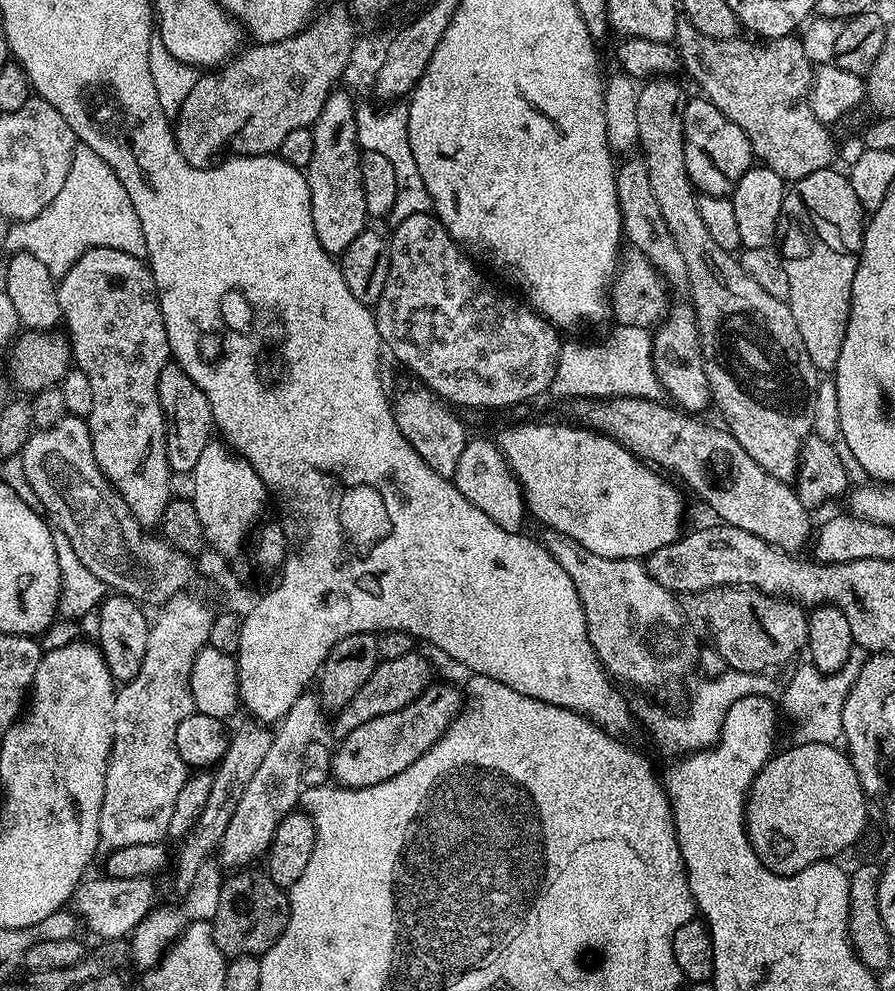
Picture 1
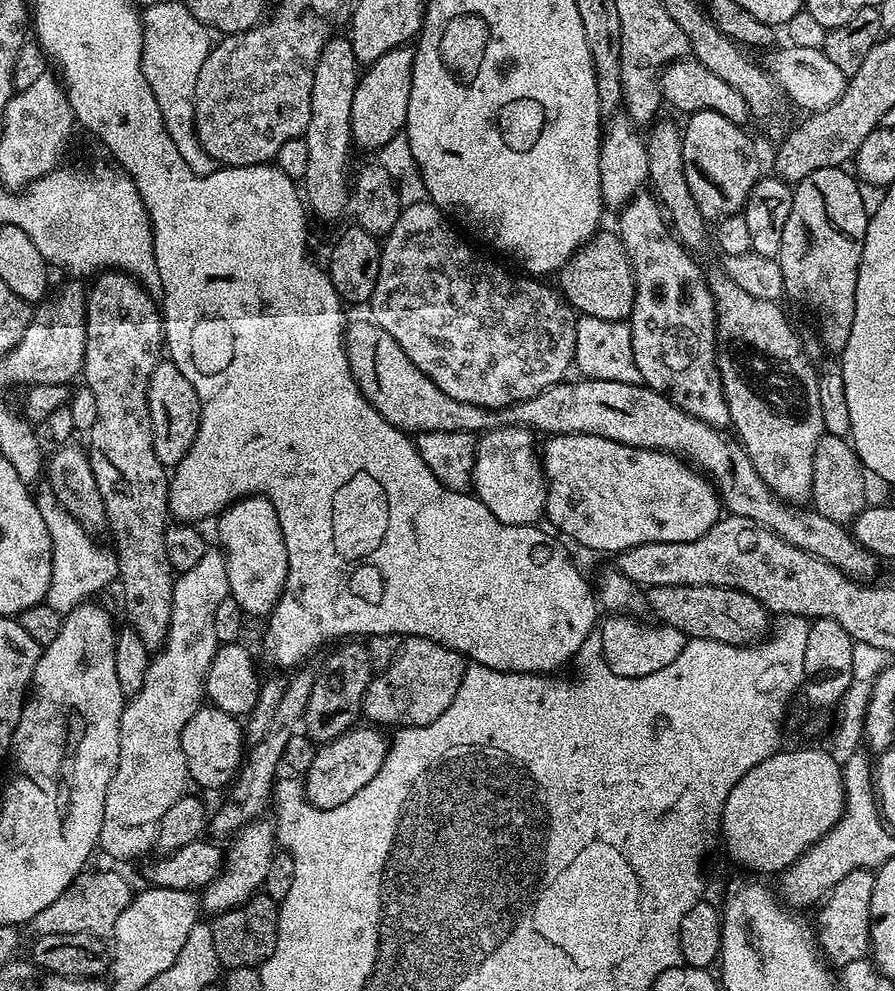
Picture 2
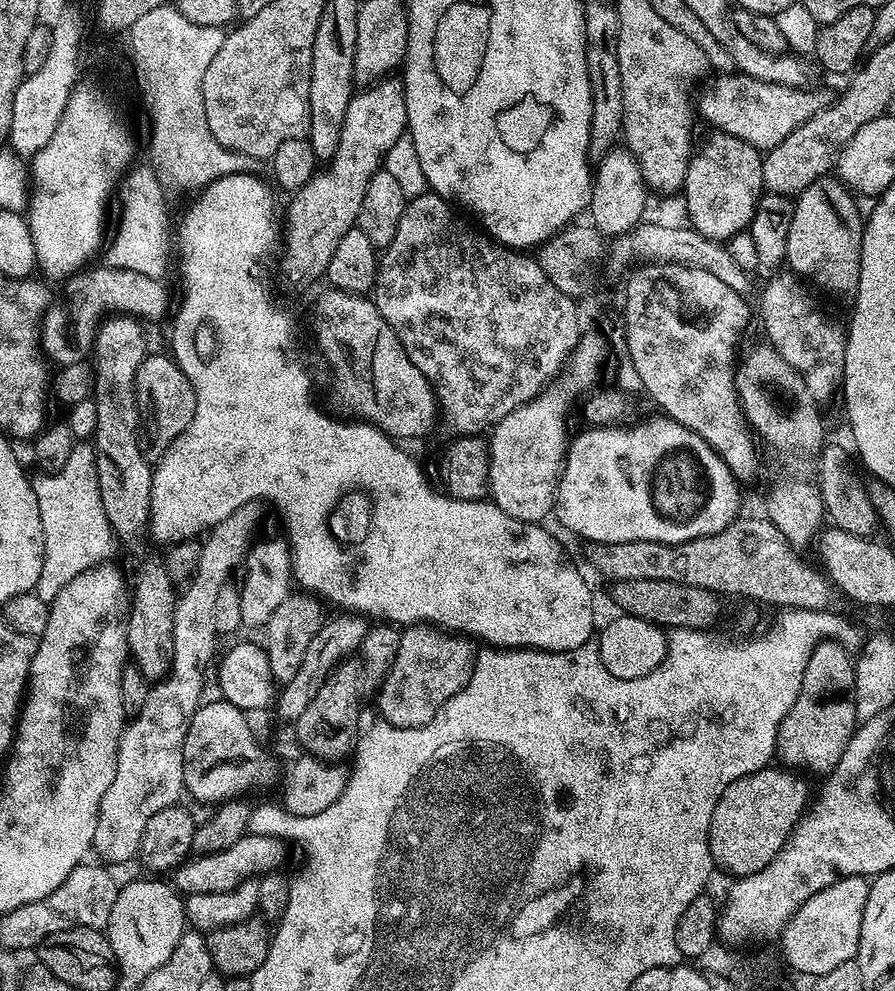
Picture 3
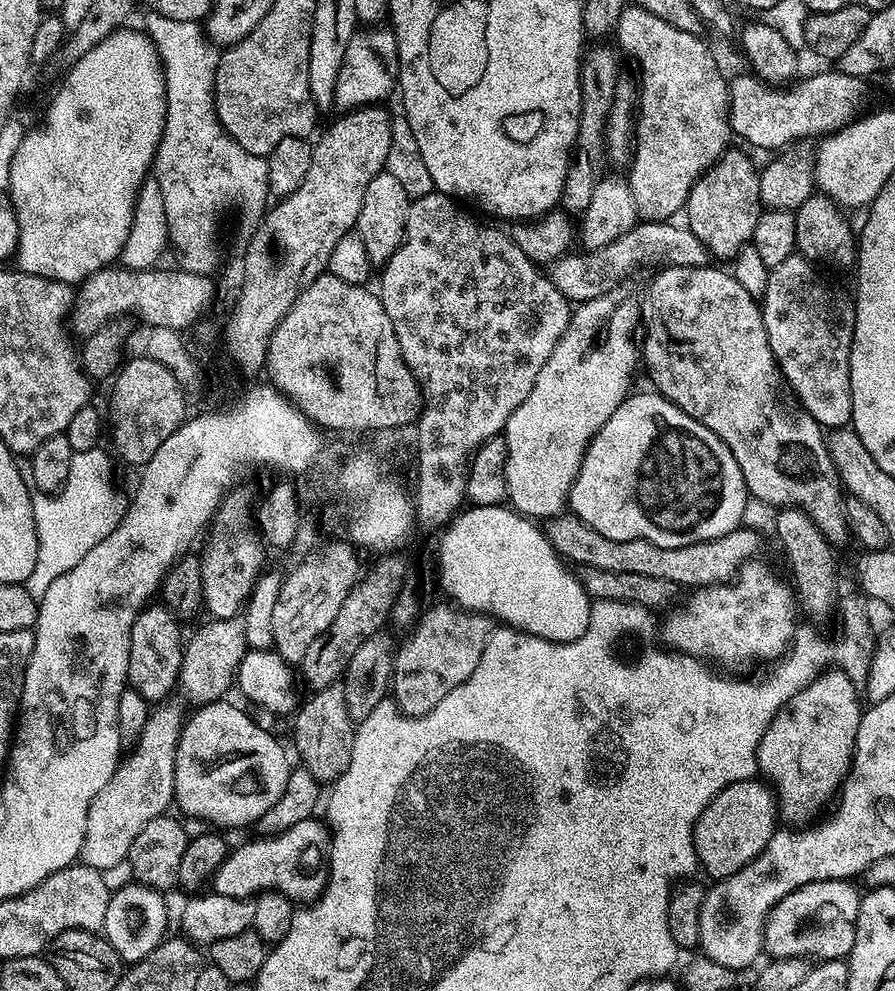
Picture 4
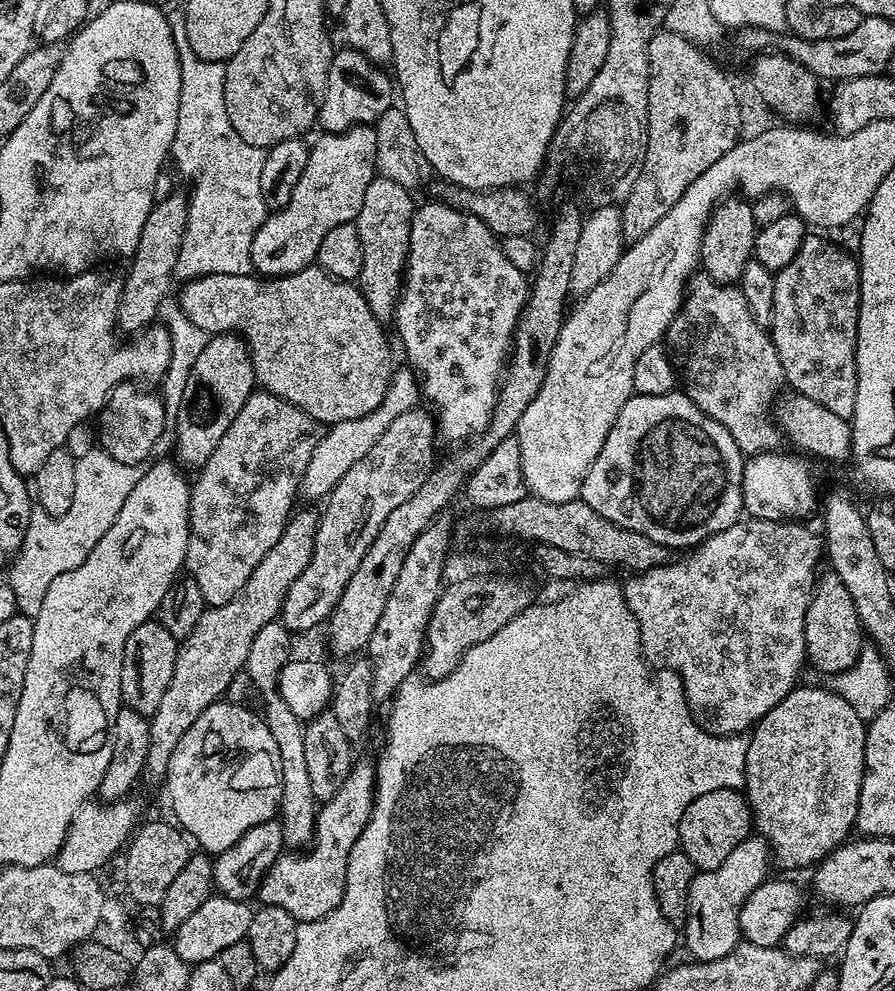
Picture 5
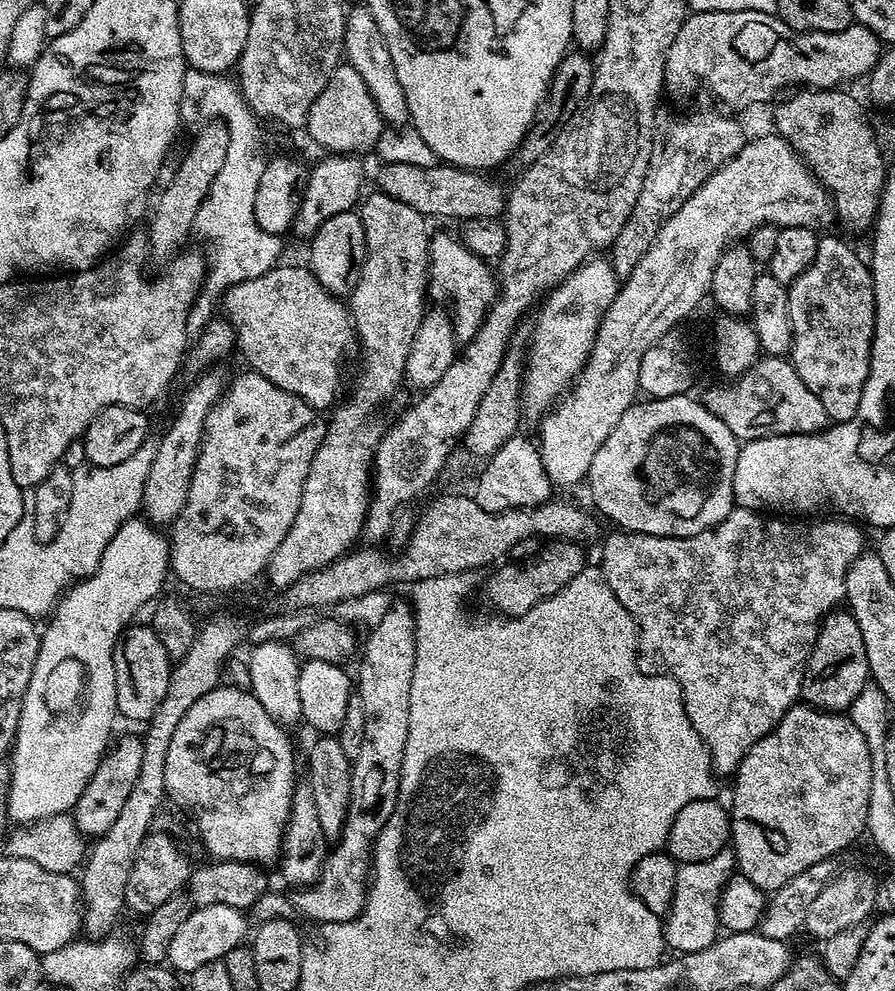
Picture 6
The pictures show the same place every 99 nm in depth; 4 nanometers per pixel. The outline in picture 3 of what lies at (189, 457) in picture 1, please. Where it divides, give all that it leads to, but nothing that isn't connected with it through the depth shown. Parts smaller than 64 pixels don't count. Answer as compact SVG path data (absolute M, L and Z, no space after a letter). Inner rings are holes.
M145 355L138 366L136 375L136 409L140 412L139 427L142 429L142 451L149 458L159 458L167 448L190 426L190 418L194 418L196 395L194 386L182 374L171 355Z

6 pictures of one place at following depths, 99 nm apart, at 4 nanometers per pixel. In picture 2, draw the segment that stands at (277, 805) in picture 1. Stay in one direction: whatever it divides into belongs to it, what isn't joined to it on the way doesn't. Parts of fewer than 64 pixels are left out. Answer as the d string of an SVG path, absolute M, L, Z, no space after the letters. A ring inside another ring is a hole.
M259 818L252 820L250 823L245 825L244 828L231 837L228 852L226 848L226 855L222 860L222 867L220 872L214 879L204 887L199 893L198 899L200 907L205 913L208 914L219 914L221 912L229 912L231 908L237 908L246 903L251 896L257 895L263 889L264 879L266 878L266 870L270 870L270 862L274 855L274 841L276 838L276 829L273 821L267 818Z

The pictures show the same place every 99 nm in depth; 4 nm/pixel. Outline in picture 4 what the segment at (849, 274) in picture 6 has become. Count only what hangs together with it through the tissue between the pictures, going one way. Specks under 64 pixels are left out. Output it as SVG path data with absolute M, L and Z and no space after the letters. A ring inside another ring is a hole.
M793 254L782 266L768 274L766 294L762 298L762 311L770 350L774 354L780 375L800 407L813 416L821 429L846 428L852 423L852 391L850 390L850 350L856 325L856 305L836 284L831 284L813 261Z

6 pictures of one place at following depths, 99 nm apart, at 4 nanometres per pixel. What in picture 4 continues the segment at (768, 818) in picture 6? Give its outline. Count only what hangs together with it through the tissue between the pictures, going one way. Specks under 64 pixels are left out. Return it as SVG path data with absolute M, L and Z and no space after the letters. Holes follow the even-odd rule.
M829 670L783 704L766 734L762 734L756 766L759 775L774 789L779 819L792 824L788 826L811 825L815 816L833 803L848 777L862 711L856 692L858 685L850 682L844 672Z

